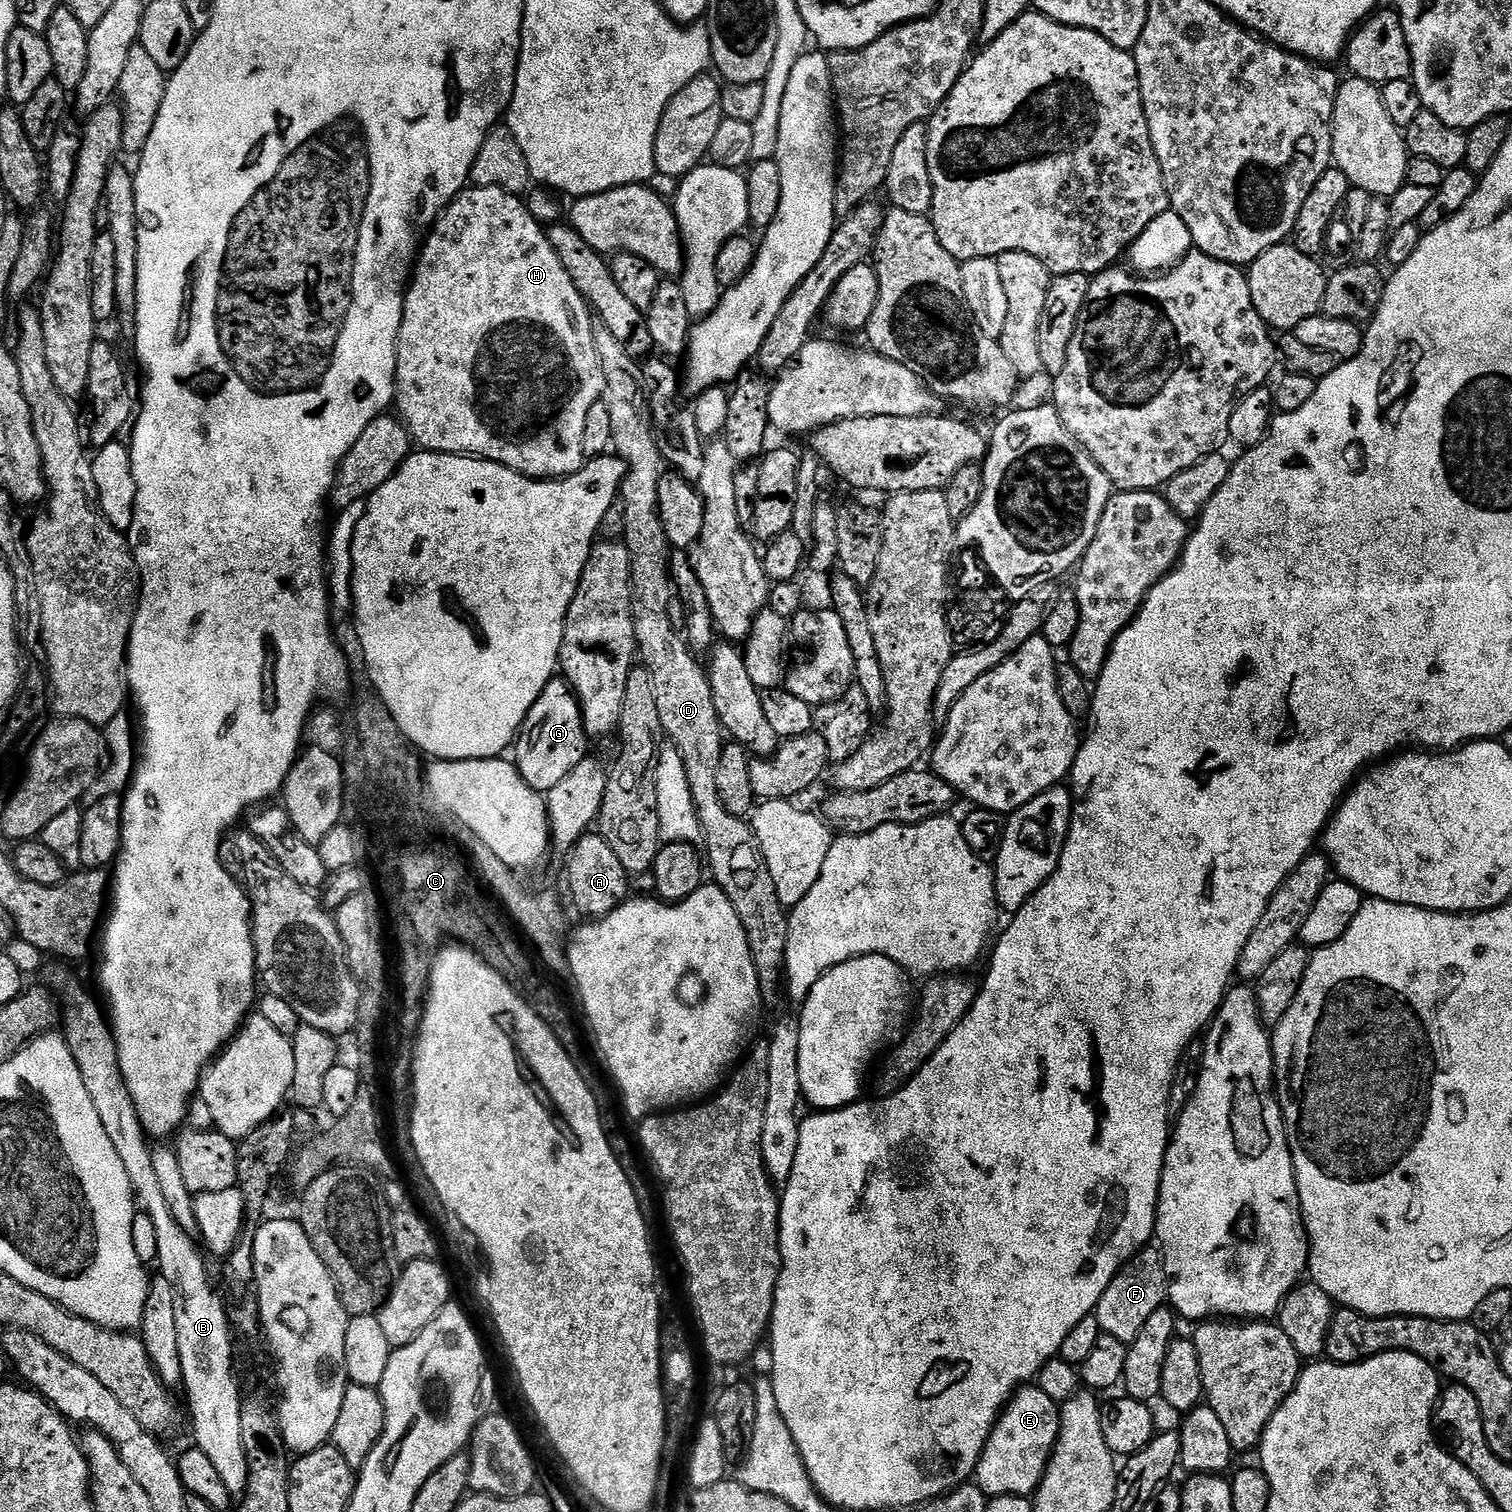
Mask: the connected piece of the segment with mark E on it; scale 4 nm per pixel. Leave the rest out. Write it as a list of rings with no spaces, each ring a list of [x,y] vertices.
[[[1029,1382],[1022,1387],[1020,1387],[1014,1395],[1012,1395],[1011,1400],[1008,1401],[1008,1405],[1004,1407],[1004,1411],[1001,1412],[1000,1417],[996,1420],[996,1425],[992,1427],[992,1433],[990,1438],[986,1442],[986,1446],[982,1450],[980,1455],[980,1461],[976,1467],[974,1473],[974,1483],[976,1487],[981,1488],[984,1492],[985,1497],[991,1498],[994,1496],[1027,1496],[1031,1497],[1036,1491],[1036,1487],[1042,1482],[1044,1477],[1044,1471],[1046,1466],[1050,1462],[1052,1457],[1052,1451],[1056,1445],[1056,1439],[1060,1433],[1060,1405],[1054,1402],[1054,1398],[1048,1397],[1042,1389],[1040,1389],[1035,1383]]]

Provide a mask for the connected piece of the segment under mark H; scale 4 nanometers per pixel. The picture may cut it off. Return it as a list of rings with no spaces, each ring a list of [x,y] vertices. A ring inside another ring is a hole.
[[[469,186],[448,203],[448,209],[440,214],[438,219],[436,219],[436,223],[431,225],[429,232],[432,233],[426,236],[422,247],[419,249],[410,283],[404,293],[404,317],[402,318],[402,326],[398,334],[398,342],[396,343],[396,399],[394,408],[404,427],[408,429],[408,435],[412,437],[415,447],[426,452],[448,452],[452,456],[475,456],[495,464],[501,464],[515,472],[521,472],[524,476],[531,476],[533,480],[558,480],[565,476],[574,475],[578,470],[582,470],[586,463],[584,451],[582,450],[582,434],[586,430],[586,414],[589,413],[590,408],[595,403],[604,399],[604,375],[602,374],[602,366],[598,362],[598,350],[594,346],[594,330],[592,329],[594,316],[590,311],[590,305],[587,300],[582,298],[582,294],[574,286],[570,274],[566,274],[566,266],[562,266],[558,254],[554,254],[554,246],[550,246],[545,225],[539,224],[532,217],[527,203],[517,193],[507,192],[498,186],[482,186],[481,188]]]

